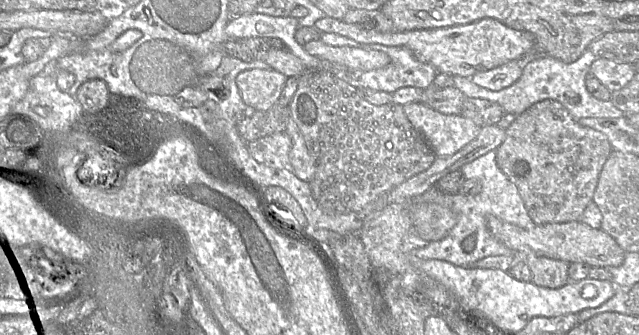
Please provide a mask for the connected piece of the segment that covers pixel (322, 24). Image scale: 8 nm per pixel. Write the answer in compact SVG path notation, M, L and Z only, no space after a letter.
M325 16L324 18L321 18L319 20L316 21L315 25L316 28L319 29L319 31L321 33L336 33L339 34L341 36L345 36L348 37L356 42L359 43L376 43L376 44L382 44L385 46L402 46L402 47L407 47L408 49L410 49L412 51L412 53L414 54L414 56L421 62L426 62L429 63L431 65L433 65L438 73L442 72L442 73L448 73L451 74L453 76L455 75L459 75L459 76L463 76L463 77L472 77L474 74L481 72L481 71L487 71L490 69L493 69L497 66L500 66L504 63L507 63L511 60L527 60L533 56L540 56L540 55L535 55L535 37L527 31L519 31L513 28L510 28L508 26L506 26L505 24L503 24L502 22L500 22L497 19L494 18L483 18L477 21L474 21L472 23L469 24L463 24L463 25L454 25L454 26L450 26L450 27L440 27L440 28L432 28L432 29L419 29L419 30L410 30L410 31L392 31L392 32L386 32L386 33L378 33L378 32L374 32L374 31L367 31L367 30L363 30L361 28L359 28L358 26L354 25L354 24L349 24L344 22L341 19L336 19L336 18L332 18L332 17L328 17Z

